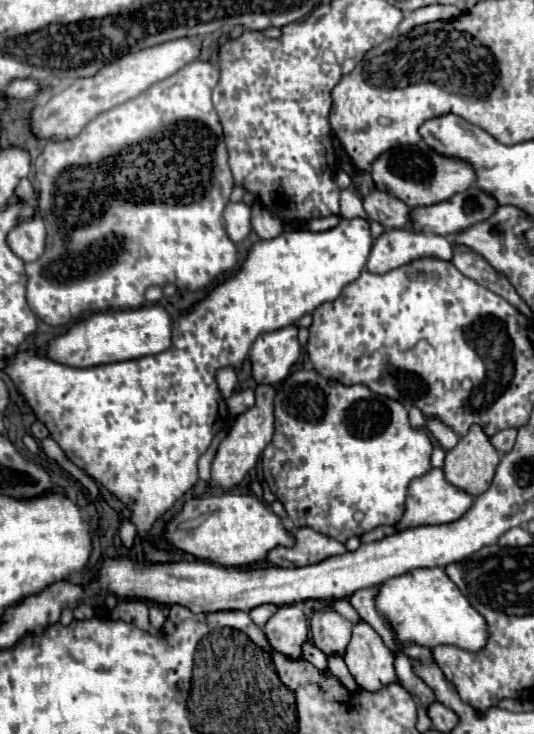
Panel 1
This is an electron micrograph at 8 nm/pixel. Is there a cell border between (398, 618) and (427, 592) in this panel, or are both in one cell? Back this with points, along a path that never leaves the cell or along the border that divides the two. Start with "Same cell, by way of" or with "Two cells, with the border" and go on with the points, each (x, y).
Same cell, by way of (407, 614)

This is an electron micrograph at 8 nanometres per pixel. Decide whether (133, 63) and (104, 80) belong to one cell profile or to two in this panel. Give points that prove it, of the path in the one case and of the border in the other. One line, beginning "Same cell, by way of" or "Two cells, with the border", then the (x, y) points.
Same cell, by way of (121, 78)

